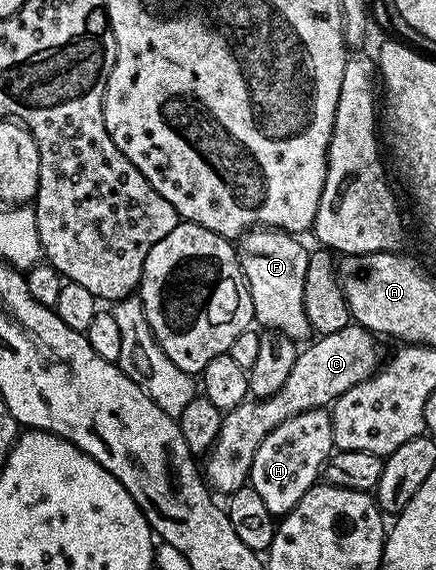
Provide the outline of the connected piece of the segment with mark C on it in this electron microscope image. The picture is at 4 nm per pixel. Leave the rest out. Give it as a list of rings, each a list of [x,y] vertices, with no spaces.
[[[351,324],[340,328],[340,332],[315,337],[307,350],[299,349],[296,364],[292,364],[292,373],[288,375],[288,380],[284,380],[280,392],[267,398],[241,402],[236,408],[223,413],[220,432],[204,458],[207,483],[223,496],[234,494],[241,486],[247,485],[256,448],[260,448],[264,436],[268,436],[276,424],[284,424],[284,420],[300,412],[329,407],[341,394],[348,392],[348,388],[372,377],[380,366],[378,342],[379,339],[369,330]]]

